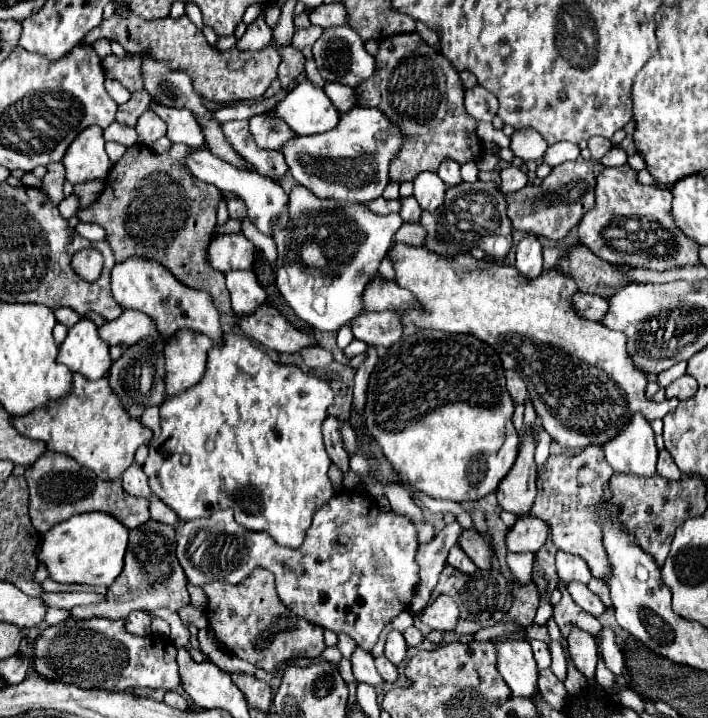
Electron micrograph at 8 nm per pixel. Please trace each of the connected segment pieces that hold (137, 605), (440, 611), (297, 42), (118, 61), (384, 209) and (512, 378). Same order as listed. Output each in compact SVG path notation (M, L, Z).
M148 521L142 527L130 531L130 547L124 559L122 575L110 585L106 593L106 601L88 607L74 607L70 615L74 619L92 619L92 617L108 617L108 619L124 619L132 611L156 611L170 609L180 611L190 605L190 597L186 591L186 575L174 555L174 527Z
M438 595L434 599L434 603L430 607L426 607L426 611L422 613L422 623L426 623L430 629L438 629L438 631L454 631L456 623L458 623L460 611L458 605L454 603L454 599L450 595Z
M310 25L310 27L306 27L306 29L296 27L290 45L292 45L294 49L300 49L300 51L302 51L304 47L312 47L312 45L320 39L322 33L324 33L324 29L318 27L318 25Z
M106 55L102 59L102 69L108 79L120 81L130 93L144 91L144 77L142 77L142 59L138 55L126 55L126 57L116 57Z
M378 197L374 201L366 201L364 207L378 213L378 215L380 213L398 213L398 201L386 201L384 197Z
M510 369L510 371L506 371L504 375L506 375L506 381L508 381L508 391L510 391L512 399L514 399L516 403L524 403L524 401L528 399L528 389L526 389L526 385L522 383L522 379L518 377L518 373Z

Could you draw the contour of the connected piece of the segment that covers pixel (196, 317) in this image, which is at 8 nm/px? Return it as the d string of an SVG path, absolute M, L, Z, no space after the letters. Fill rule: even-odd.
M130 257L122 263L116 263L110 273L110 287L112 287L114 299L124 309L136 309L150 315L158 323L158 331L166 335L182 329L192 329L208 335L216 345L224 343L220 341L220 319L218 319L220 313L216 311L210 295L182 285L158 261L152 261L148 257Z

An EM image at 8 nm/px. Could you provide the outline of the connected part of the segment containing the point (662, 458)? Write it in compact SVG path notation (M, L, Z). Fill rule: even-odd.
M666 449L660 451L660 455L658 455L658 475L664 477L664 479L668 479L668 481L676 481L682 475L680 469L676 467L672 455Z

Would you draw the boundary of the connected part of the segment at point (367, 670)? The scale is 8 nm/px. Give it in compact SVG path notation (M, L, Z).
M360 647L354 651L352 655L352 669L354 669L354 677L356 681L362 681L362 683L368 683L372 687L382 687L386 681L378 675L376 667L374 667L374 657L372 655L366 655L366 651L362 651Z

